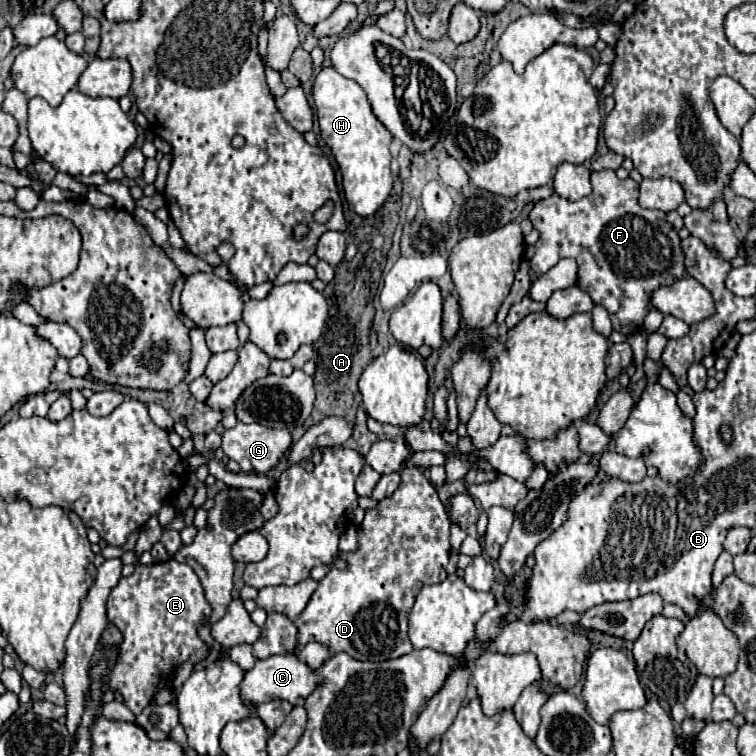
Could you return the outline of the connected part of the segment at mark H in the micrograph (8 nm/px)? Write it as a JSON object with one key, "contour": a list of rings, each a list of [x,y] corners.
{"contour":[[[323,67],[313,81],[313,99],[319,115],[321,139],[331,149],[343,175],[343,193],[353,211],[361,217],[373,215],[393,189],[391,175],[391,133],[375,117],[365,91],[351,79],[339,75],[333,67]]]}

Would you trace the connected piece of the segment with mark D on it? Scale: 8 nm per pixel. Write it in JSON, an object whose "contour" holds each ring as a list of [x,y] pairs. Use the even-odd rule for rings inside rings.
{"contour":[[[409,467],[401,473],[401,485],[389,497],[377,503],[377,507],[365,511],[365,519],[357,529],[357,551],[339,553],[335,557],[345,561],[345,569],[337,569],[335,561],[329,565],[329,573],[319,581],[307,607],[297,617],[299,645],[317,641],[327,645],[333,653],[349,653],[357,661],[389,661],[413,651],[407,637],[407,621],[411,605],[423,585],[441,581],[441,573],[449,561],[449,529],[451,521],[443,503],[437,497],[435,487],[429,483],[425,471]]]}

